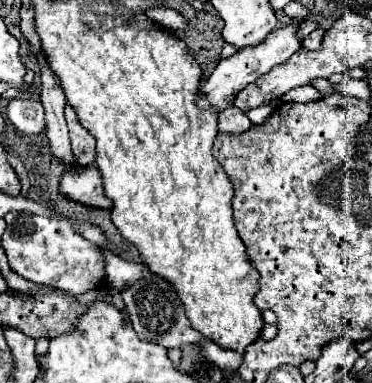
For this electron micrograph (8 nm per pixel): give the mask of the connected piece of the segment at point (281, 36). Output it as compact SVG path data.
M291 23L283 29L271 31L271 35L267 35L267 39L263 43L259 43L259 47L243 47L243 51L237 51L235 55L221 59L219 65L215 67L215 71L211 73L211 77L201 87L199 107L217 107L217 111L225 111L227 107L233 105L237 93L243 87L253 83L257 77L265 75L267 71L271 71L275 65L285 63L299 47L301 47L301 41L297 37L297 23Z

